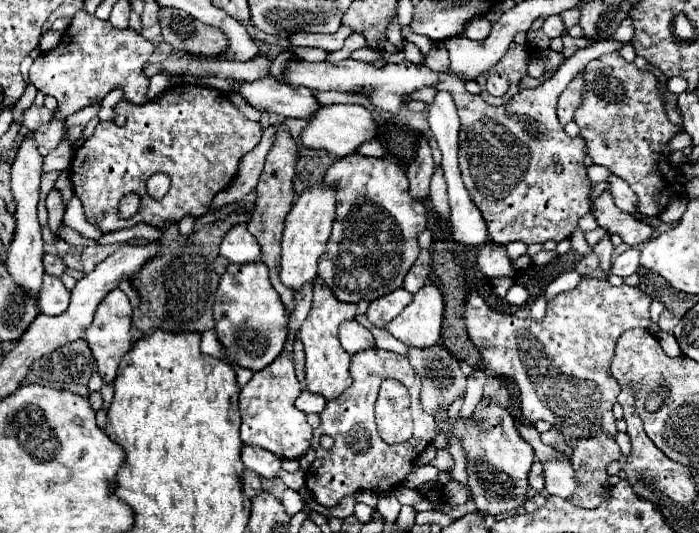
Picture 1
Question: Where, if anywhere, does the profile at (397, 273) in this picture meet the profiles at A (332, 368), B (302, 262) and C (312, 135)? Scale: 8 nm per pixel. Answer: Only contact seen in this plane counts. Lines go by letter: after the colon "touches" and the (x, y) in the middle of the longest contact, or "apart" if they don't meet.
A: touches (333, 291)
B: touches (332, 223)
C: touches (348, 155)

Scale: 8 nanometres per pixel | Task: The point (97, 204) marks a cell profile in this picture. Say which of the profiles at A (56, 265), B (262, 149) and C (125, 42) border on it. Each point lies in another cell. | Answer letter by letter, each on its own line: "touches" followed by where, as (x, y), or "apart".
A: apart
B: touches (235, 172)
C: touches (135, 103)

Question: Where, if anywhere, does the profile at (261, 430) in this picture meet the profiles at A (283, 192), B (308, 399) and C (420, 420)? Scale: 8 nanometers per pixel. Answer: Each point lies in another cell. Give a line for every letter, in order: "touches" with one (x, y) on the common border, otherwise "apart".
A: touches (293, 302)
B: touches (295, 404)
C: touches (311, 438)

